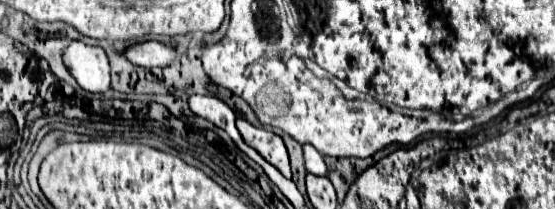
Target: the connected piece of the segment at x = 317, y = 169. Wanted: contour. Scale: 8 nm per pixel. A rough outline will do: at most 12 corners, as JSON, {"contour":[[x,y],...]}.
{"contour":[[303,145],[307,171],[327,175],[323,155],[309,145]]}

